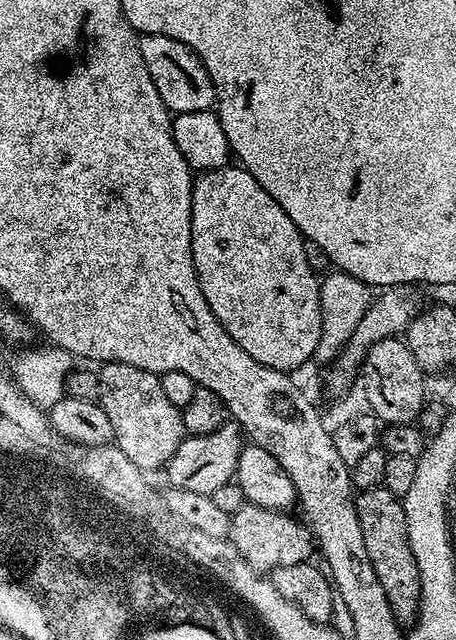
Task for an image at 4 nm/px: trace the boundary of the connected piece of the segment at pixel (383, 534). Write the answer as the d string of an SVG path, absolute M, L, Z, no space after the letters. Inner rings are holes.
M384 486L369 488L356 493L357 520L361 520L361 536L365 536L365 552L373 564L373 572L385 590L391 610L401 624L414 623L419 613L421 580L417 572L417 560L413 560L413 548L409 548L409 532L405 524L405 508L401 499L393 496Z

